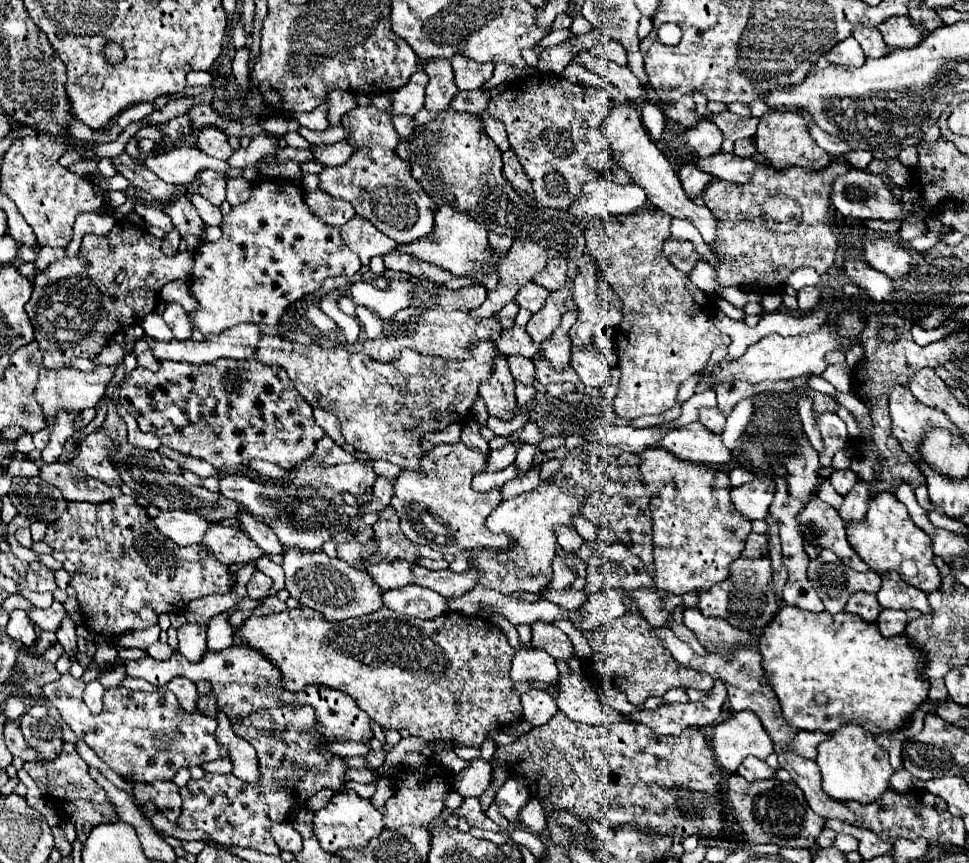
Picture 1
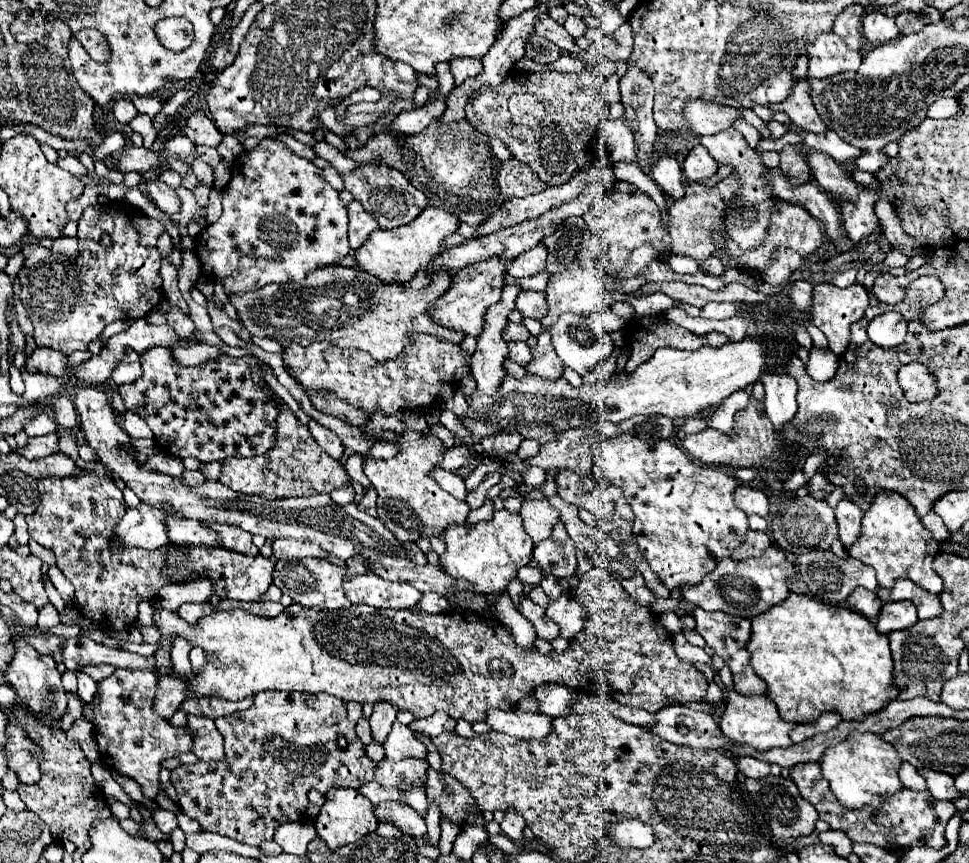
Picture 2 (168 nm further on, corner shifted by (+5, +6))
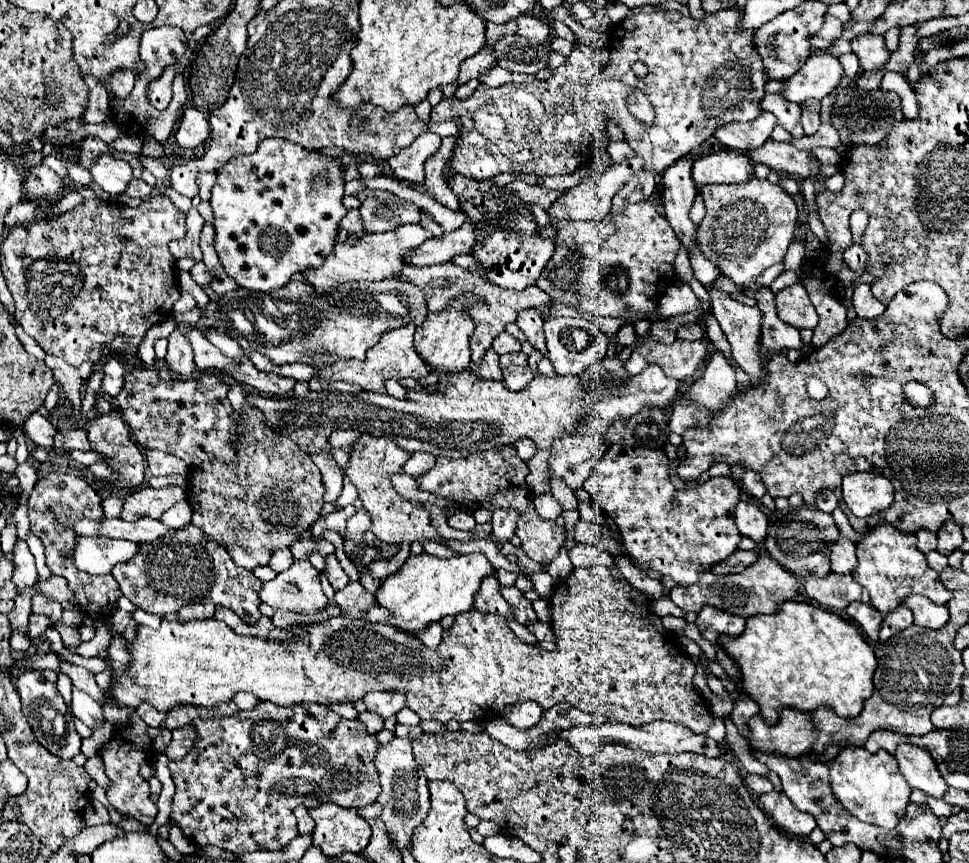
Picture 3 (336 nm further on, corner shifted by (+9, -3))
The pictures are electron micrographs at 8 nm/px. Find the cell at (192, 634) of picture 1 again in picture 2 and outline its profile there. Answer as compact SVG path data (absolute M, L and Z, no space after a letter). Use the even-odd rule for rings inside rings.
M203 602L203 604L183 604L177 614L187 622L187 624L197 624L199 618L203 616L209 616L213 610L211 610L211 604L209 602Z

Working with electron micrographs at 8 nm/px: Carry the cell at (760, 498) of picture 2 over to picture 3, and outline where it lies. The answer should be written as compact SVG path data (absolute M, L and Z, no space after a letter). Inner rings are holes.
M741 501L735 509L735 523L743 537L753 539L757 545L761 545L761 541L765 541L765 533L769 529L769 519L759 507Z

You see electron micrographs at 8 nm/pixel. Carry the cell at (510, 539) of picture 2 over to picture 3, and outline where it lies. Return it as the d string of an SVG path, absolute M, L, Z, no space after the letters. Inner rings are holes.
M429 553L413 555L407 559L403 569L383 579L377 589L377 605L391 613L389 623L397 629L417 635L425 631L433 621L441 621L447 615L457 615L473 609L473 597L483 577L493 575L493 567L481 553L459 555L455 559L439 559Z

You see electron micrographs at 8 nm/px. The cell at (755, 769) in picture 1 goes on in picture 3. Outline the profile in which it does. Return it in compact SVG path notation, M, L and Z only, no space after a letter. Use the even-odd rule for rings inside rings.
M747 775L747 777L745 777L745 785L747 785L747 789L753 791L755 795L769 793L769 791L775 789L773 783L771 783L767 777L763 777L763 775Z

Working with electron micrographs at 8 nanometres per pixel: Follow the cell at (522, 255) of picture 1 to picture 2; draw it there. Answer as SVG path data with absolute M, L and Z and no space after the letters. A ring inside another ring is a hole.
M493 256L493 260L483 260L483 262L471 264L469 268L459 270L453 276L451 288L429 306L429 314L433 316L433 320L437 320L441 326L461 330L471 336L479 336L483 330L485 310L501 298L501 288L505 286L505 274L507 274L509 262L511 260L505 260L505 256Z

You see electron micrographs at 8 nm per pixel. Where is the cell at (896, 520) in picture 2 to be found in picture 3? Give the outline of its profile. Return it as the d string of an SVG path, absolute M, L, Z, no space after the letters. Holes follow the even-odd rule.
M887 523L869 529L857 543L857 561L859 565L853 571L853 579L869 591L871 605L881 613L891 613L913 593L925 595L937 605L947 605L953 597L953 593L941 585L939 575L929 567L925 555L917 549L917 537L913 533L901 533Z

